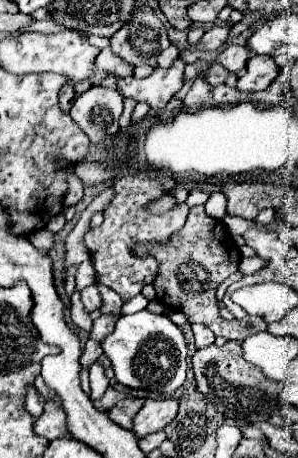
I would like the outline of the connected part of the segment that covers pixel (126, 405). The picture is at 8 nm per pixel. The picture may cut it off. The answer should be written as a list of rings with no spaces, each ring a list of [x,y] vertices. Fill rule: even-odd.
[[[123,399],[123,401],[115,403],[107,415],[111,421],[121,425],[123,429],[131,429],[131,421],[133,421],[135,413],[141,409],[141,405],[143,405],[143,399]]]

